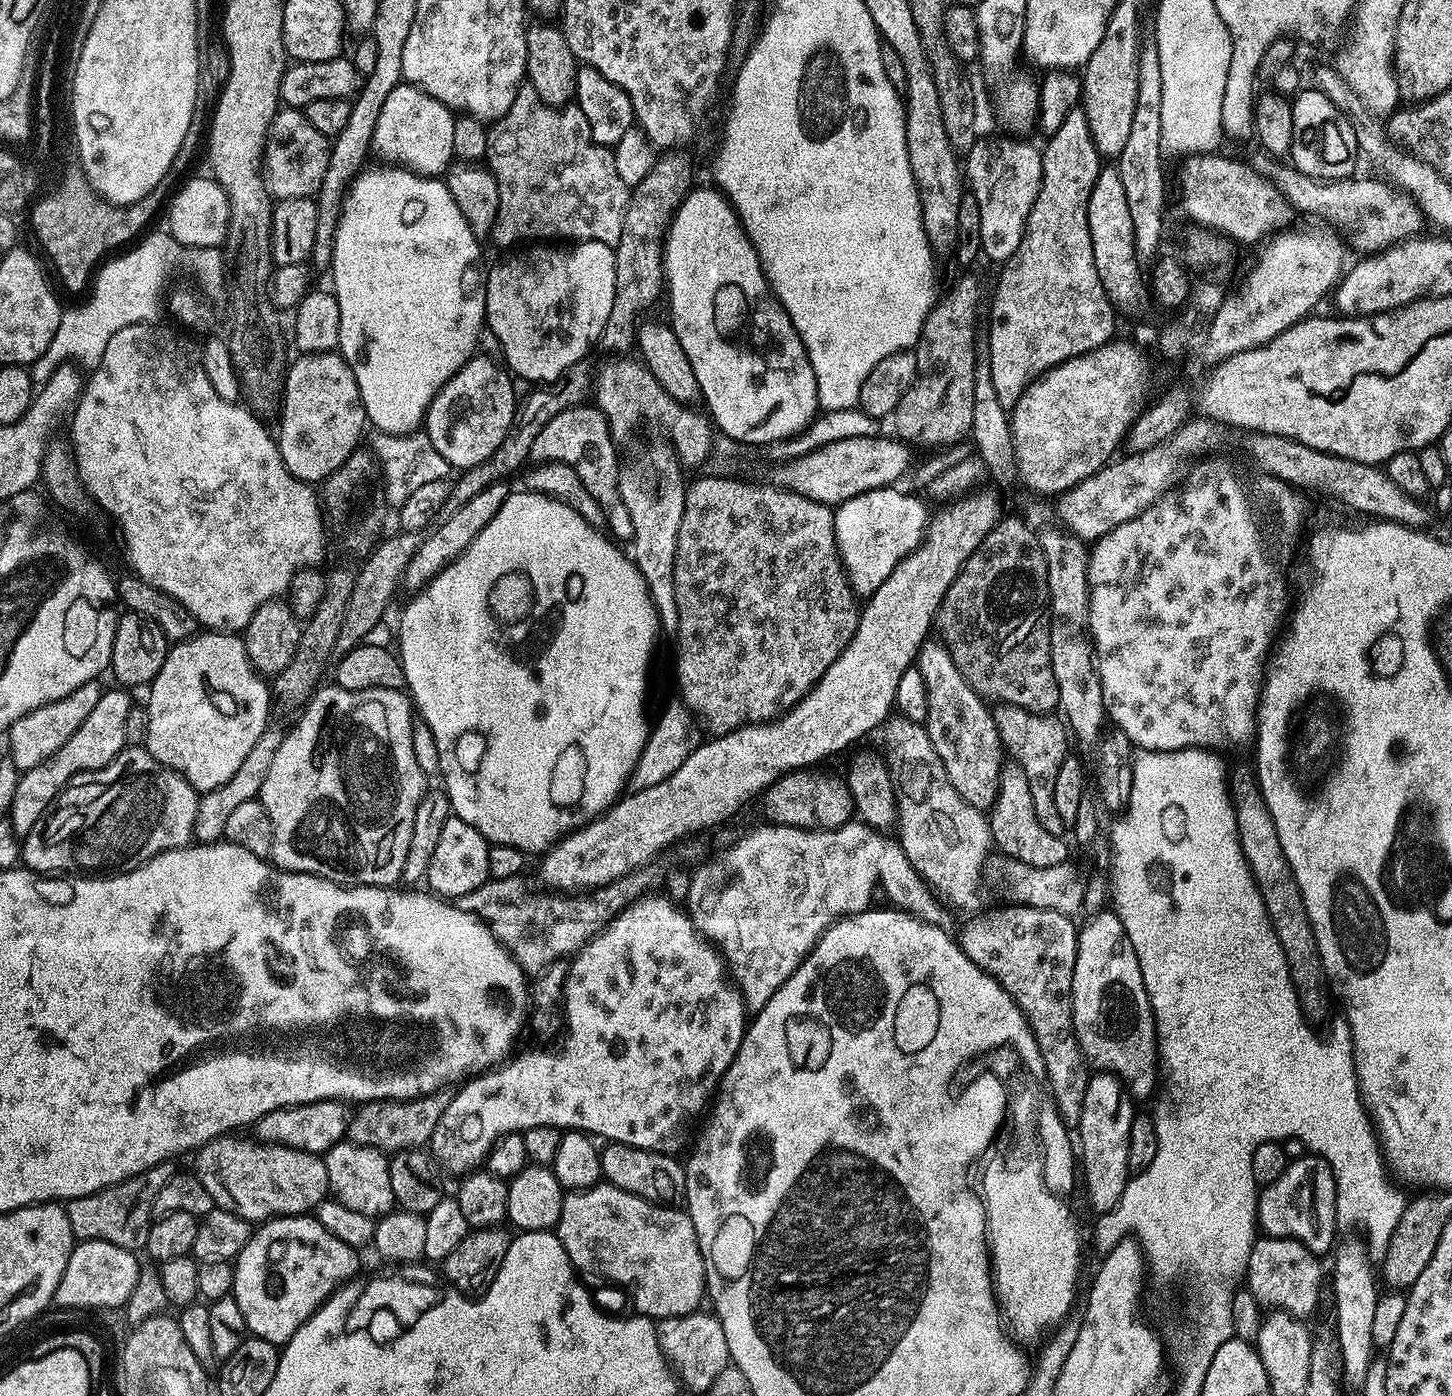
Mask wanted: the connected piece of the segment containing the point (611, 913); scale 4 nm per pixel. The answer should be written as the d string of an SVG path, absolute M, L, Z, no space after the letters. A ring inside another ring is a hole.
M640 870L630 872L612 884L603 884L583 894L553 894L548 890L535 892L524 881L523 875L501 880L489 878L482 886L478 886L478 890L470 890L470 894L455 897L454 903L462 911L484 921L525 973L540 974L547 965L576 956L624 908L629 908L644 896L646 889L643 874Z

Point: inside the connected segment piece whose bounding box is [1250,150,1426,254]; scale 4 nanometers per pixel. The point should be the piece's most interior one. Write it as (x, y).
(1375, 217)

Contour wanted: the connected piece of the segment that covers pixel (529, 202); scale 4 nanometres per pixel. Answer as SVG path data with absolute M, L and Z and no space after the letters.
M527 82L521 84L520 89L516 91L516 97L510 106L510 110L506 110L504 117L495 121L488 128L486 164L498 182L498 198L500 201L498 202L498 214L496 215L496 221L492 227L490 237L491 243L496 243L498 247L509 247L508 249L511 249L521 242L540 242L545 238L555 238L560 242L593 240L594 242L602 242L603 244L614 246L622 238L622 226L624 225L624 215L626 214L626 206L630 195L630 185L622 182L622 178L618 178L618 166L614 166L612 148L609 145L596 144L594 142L594 138L590 134L590 122L586 122L586 114L582 114L580 108L575 106L551 108L546 102L542 102L542 98L538 98L538 94L533 90L531 84Z

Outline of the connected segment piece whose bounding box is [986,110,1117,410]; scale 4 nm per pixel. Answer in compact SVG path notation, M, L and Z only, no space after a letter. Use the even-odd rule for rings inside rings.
M1077 110L1066 114L1066 122L1058 126L1047 137L1048 145L1042 148L1042 186L1038 190L1038 198L1034 198L1034 206L1030 210L1030 218L1026 222L1026 230L1022 242L1018 242L1018 250L1014 250L1012 257L1003 261L1000 277L996 280L996 297L992 300L992 330L987 331L990 342L990 378L994 378L994 391L998 394L998 402L1006 409L1015 408L1022 398L1022 394L1049 368L1057 368L1062 362L1070 358L1078 358L1098 346L1109 343L1113 339L1112 331L1116 328L1116 316L1114 305L1109 300L1102 282L1098 278L1098 270L1094 270L1094 246L1090 246L1090 222L1088 221L1088 207L1090 206L1090 194L1094 190L1094 182L1098 182L1098 174L1102 167L1102 157L1094 142L1090 138L1090 126L1086 122L1086 114L1083 110Z

